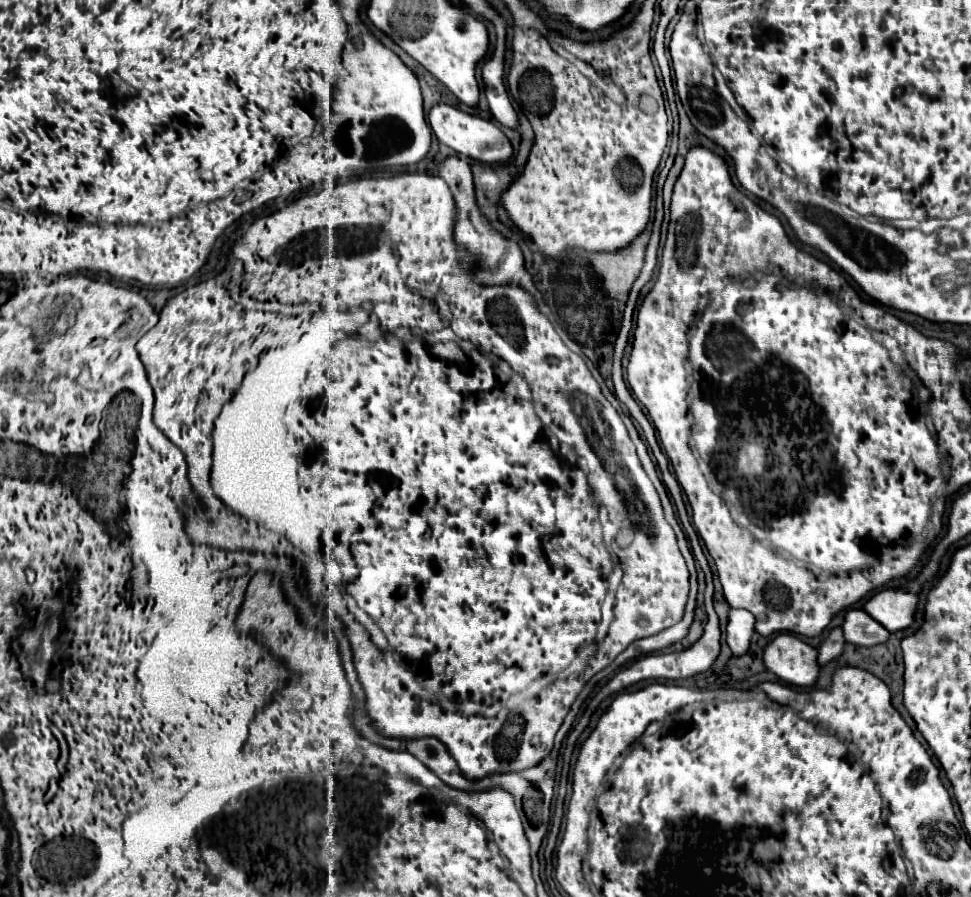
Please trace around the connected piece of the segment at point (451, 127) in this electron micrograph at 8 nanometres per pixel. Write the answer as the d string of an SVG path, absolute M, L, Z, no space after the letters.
M436 103L428 113L428 123L430 123L430 129L434 131L434 135L438 137L440 143L446 143L456 153L462 153L470 159L476 159L482 163L498 163L498 161L508 161L512 157L510 141L492 121L464 113L452 105Z

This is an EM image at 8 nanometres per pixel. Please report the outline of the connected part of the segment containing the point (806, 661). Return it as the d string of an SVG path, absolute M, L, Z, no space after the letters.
M790 633L776 635L764 647L762 661L770 673L796 687L810 687L818 679L816 649Z

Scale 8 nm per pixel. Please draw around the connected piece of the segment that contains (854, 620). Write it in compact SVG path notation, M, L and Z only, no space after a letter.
M852 609L846 613L842 631L844 631L844 639L848 643L864 645L864 647L884 643L890 637L890 631L886 631L878 621L874 621L862 609Z

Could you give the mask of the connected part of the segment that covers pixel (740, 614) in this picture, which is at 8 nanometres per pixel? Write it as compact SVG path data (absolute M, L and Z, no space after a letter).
M730 609L726 623L726 643L734 655L744 655L754 633L754 615L744 609Z

